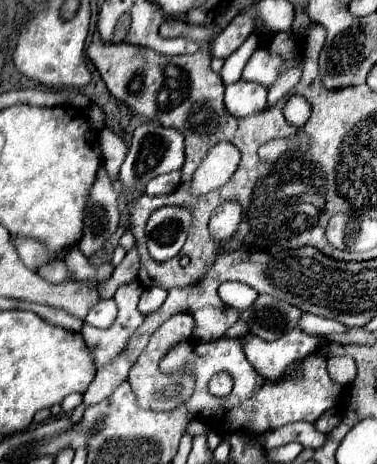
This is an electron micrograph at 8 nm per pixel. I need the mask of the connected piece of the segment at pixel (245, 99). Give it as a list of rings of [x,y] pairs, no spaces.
[[[237,80],[225,86],[225,108],[235,118],[245,118],[263,112],[265,100],[267,100],[267,92],[257,82]]]

